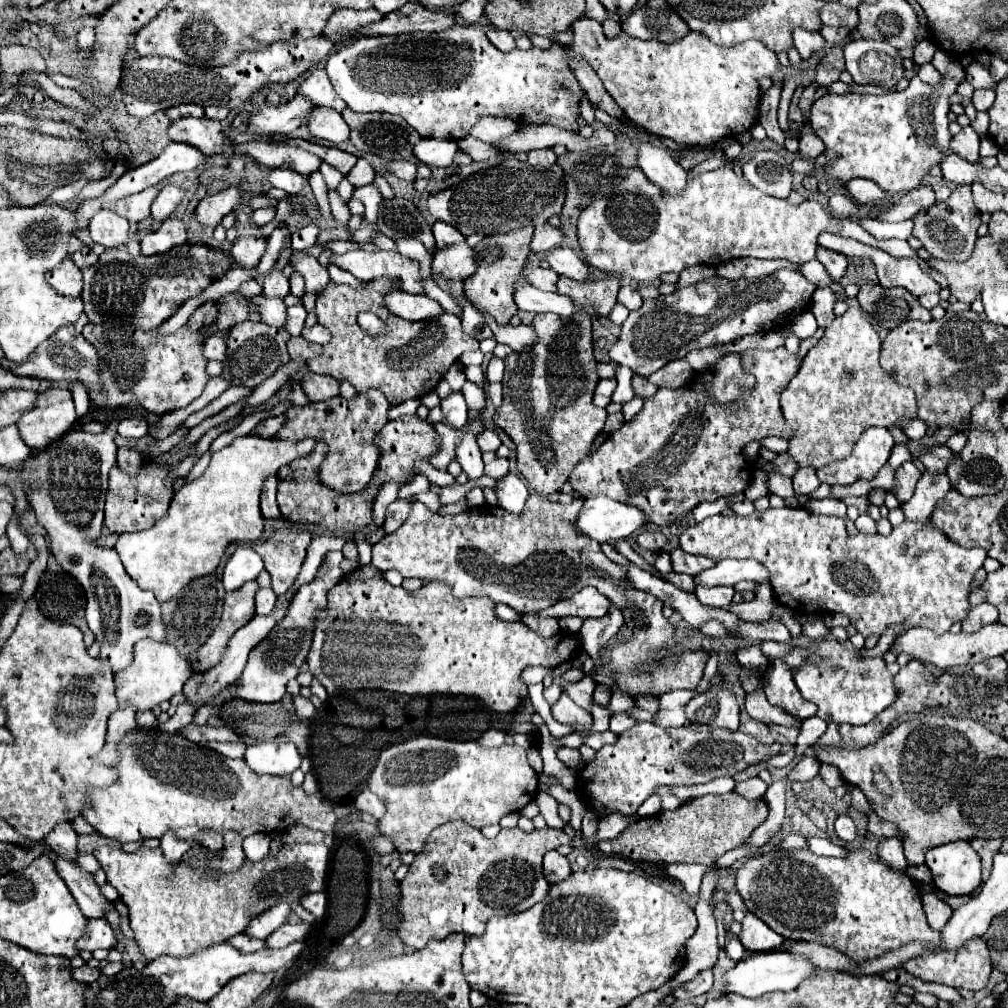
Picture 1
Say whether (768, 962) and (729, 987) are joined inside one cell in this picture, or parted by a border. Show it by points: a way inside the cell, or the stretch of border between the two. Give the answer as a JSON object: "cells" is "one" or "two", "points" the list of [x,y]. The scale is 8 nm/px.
{"cells":"one","points":[[748,978]]}

